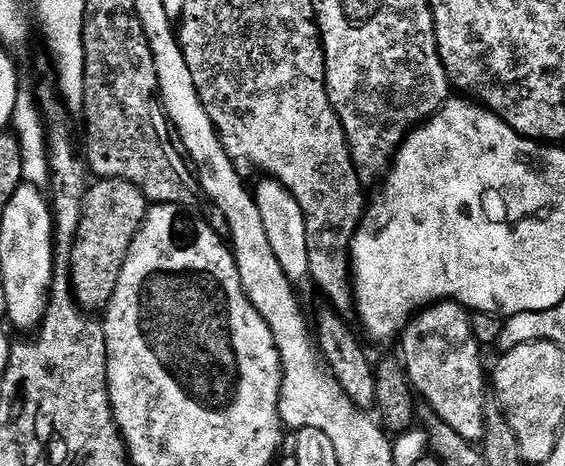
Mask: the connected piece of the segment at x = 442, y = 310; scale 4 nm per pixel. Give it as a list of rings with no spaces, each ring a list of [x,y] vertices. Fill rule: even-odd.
[[[455,300],[433,302],[405,325],[399,342],[404,353],[402,365],[413,391],[424,394],[425,400],[436,409],[433,411],[459,436],[480,444],[484,438],[486,366],[484,370],[480,363],[482,346],[472,331],[469,311]]]

